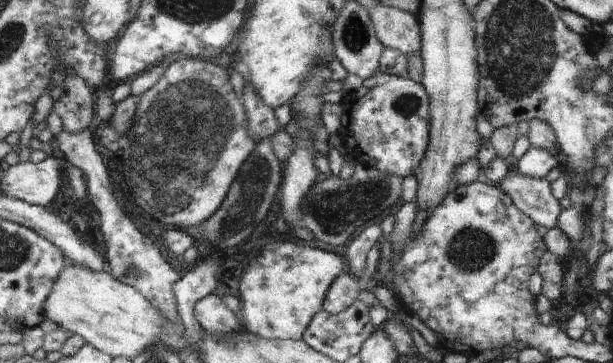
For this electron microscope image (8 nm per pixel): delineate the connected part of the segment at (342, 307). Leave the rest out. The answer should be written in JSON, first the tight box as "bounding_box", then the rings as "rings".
{"bounding_box":[322,271,362,315],"rings":[[[349,271],[340,273],[326,293],[322,310],[337,315],[348,309],[358,298],[360,284],[362,281],[352,276]]]}

